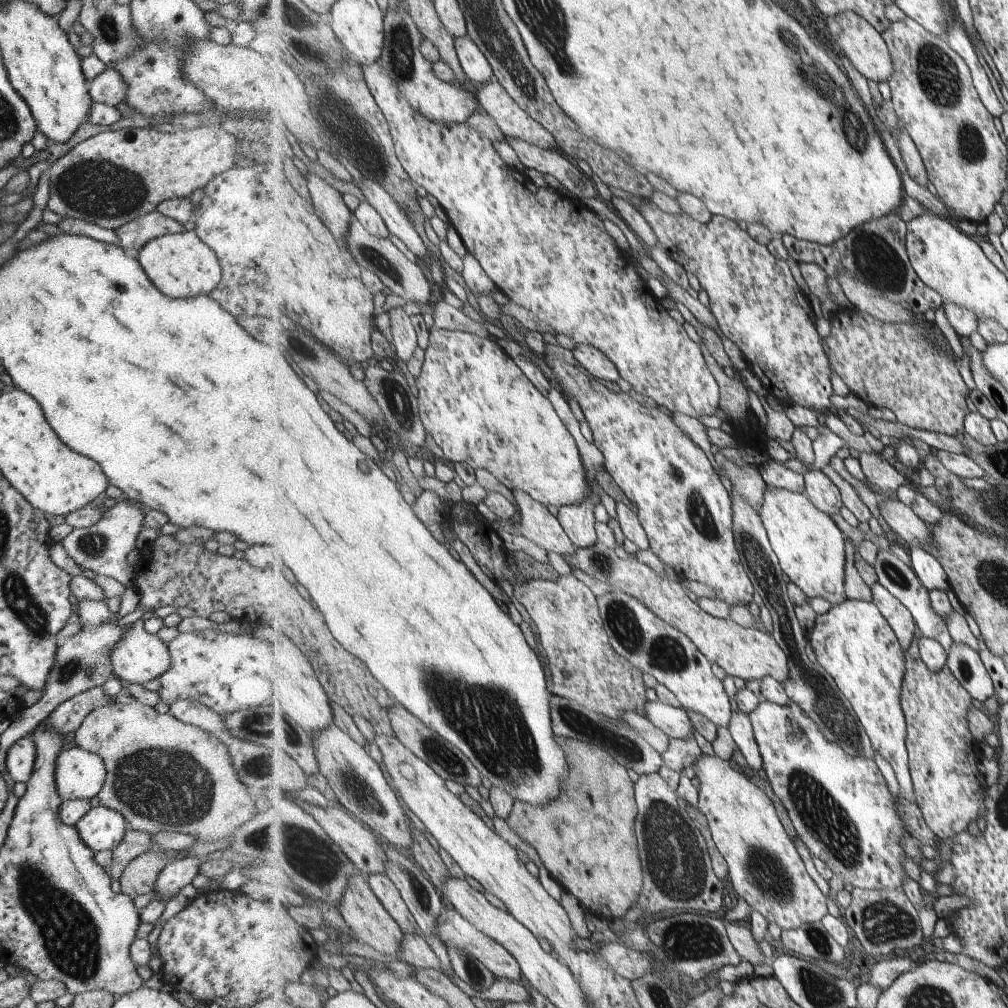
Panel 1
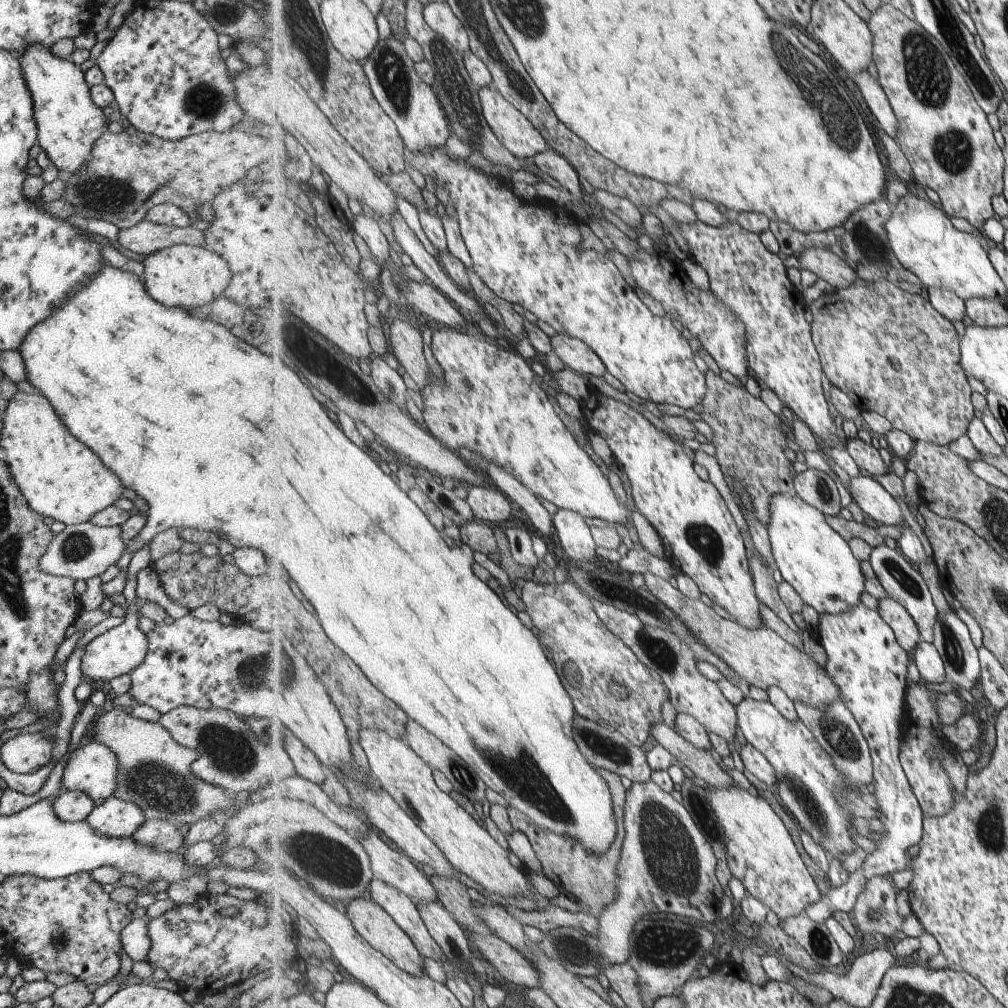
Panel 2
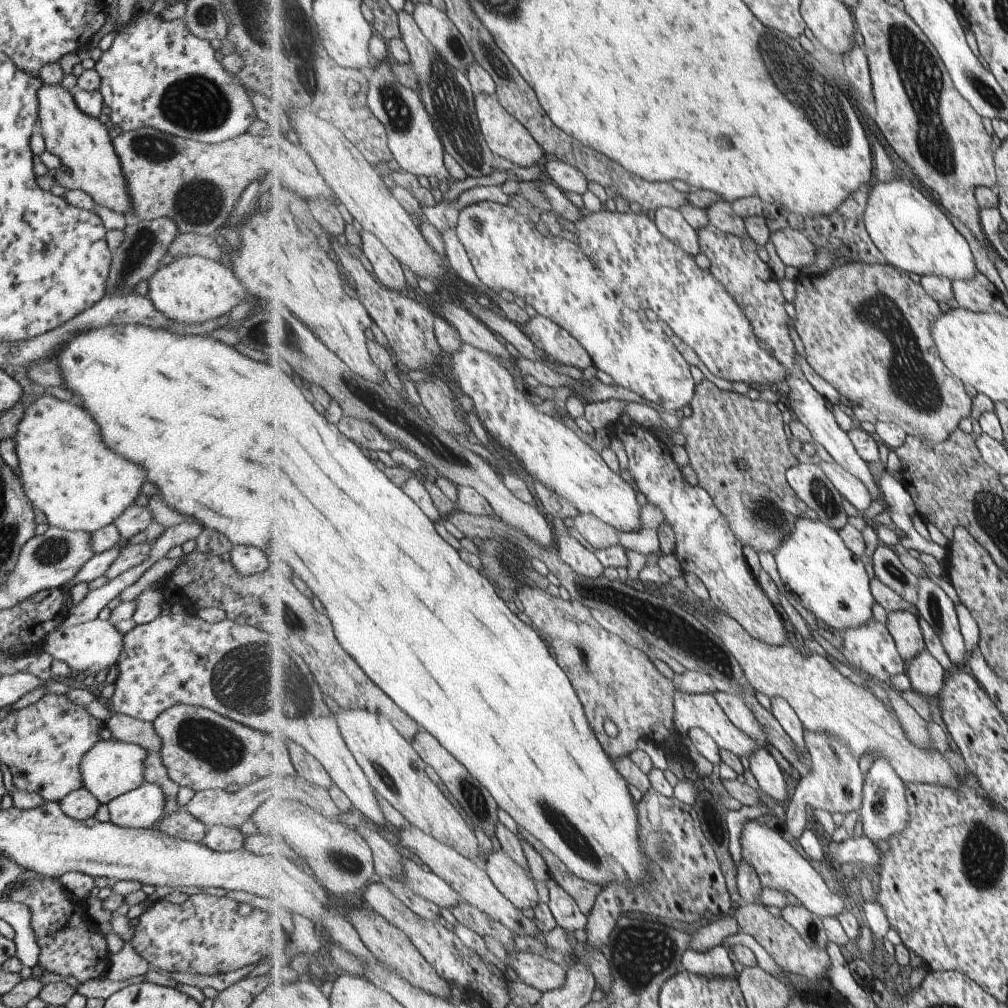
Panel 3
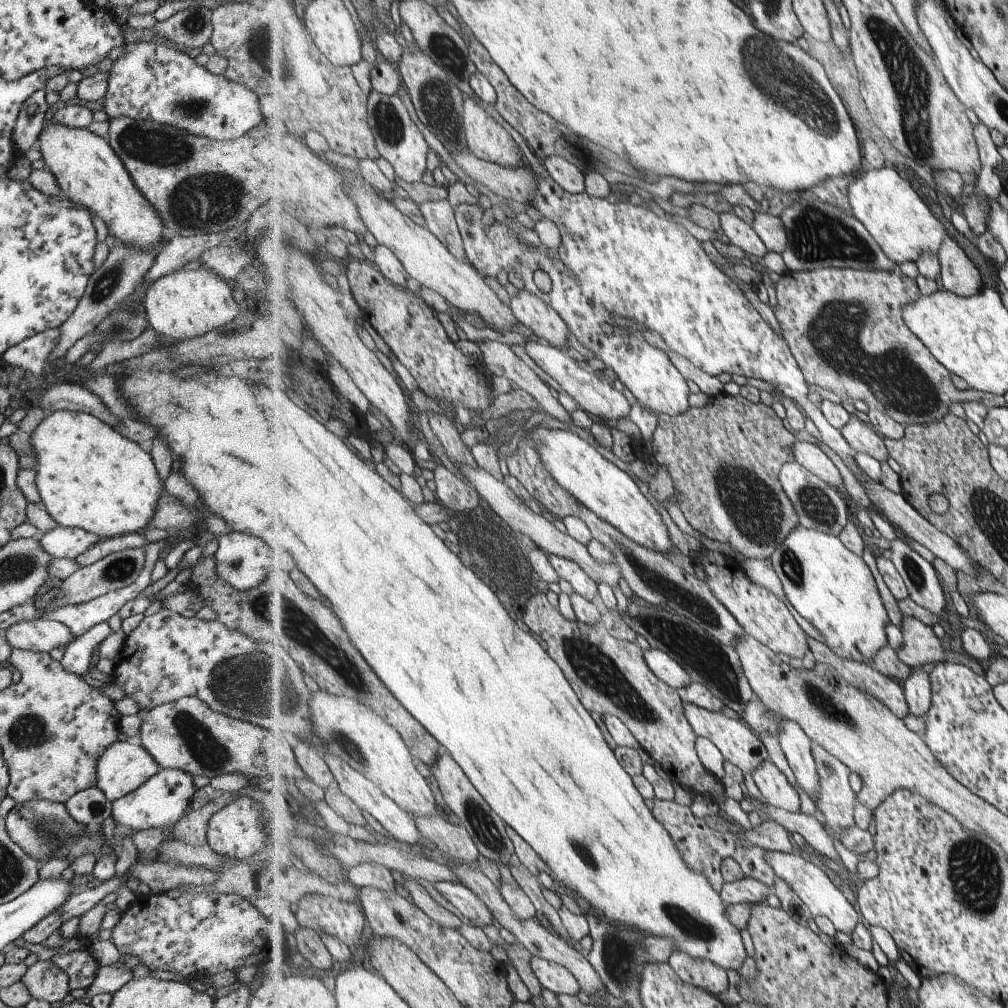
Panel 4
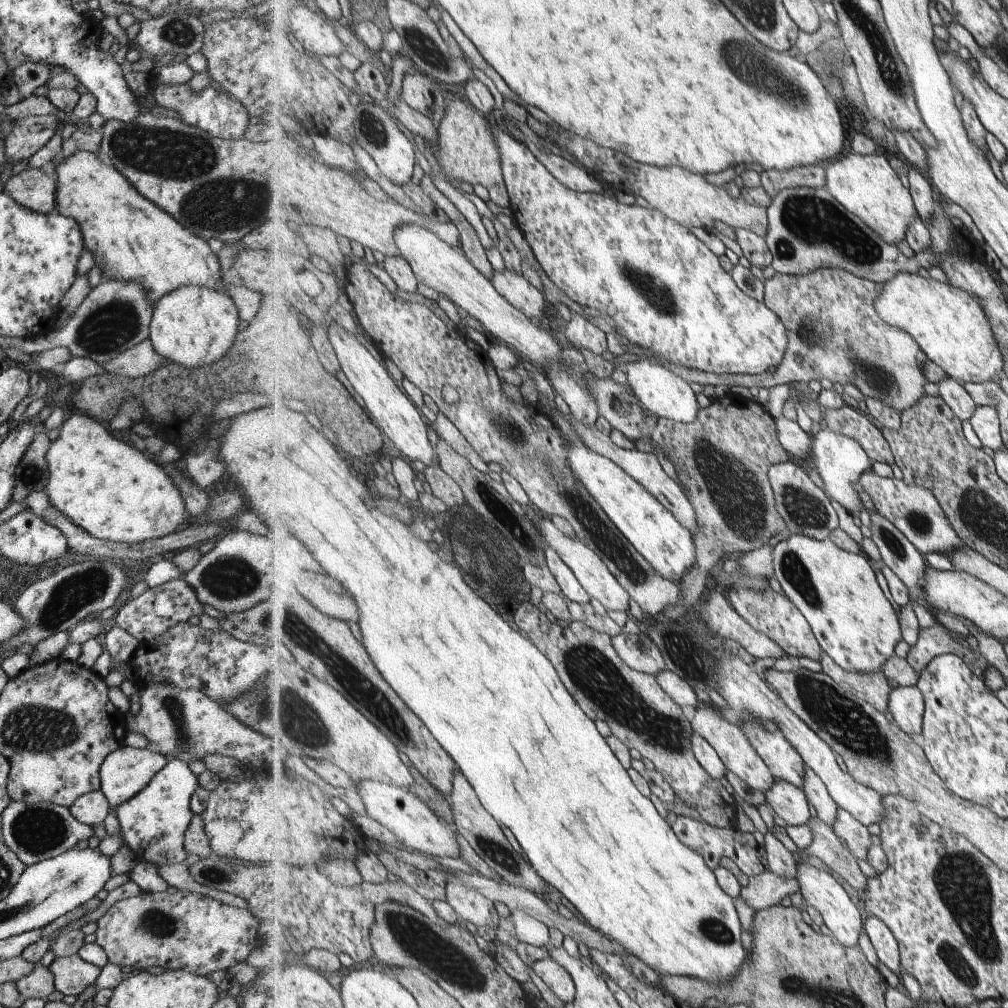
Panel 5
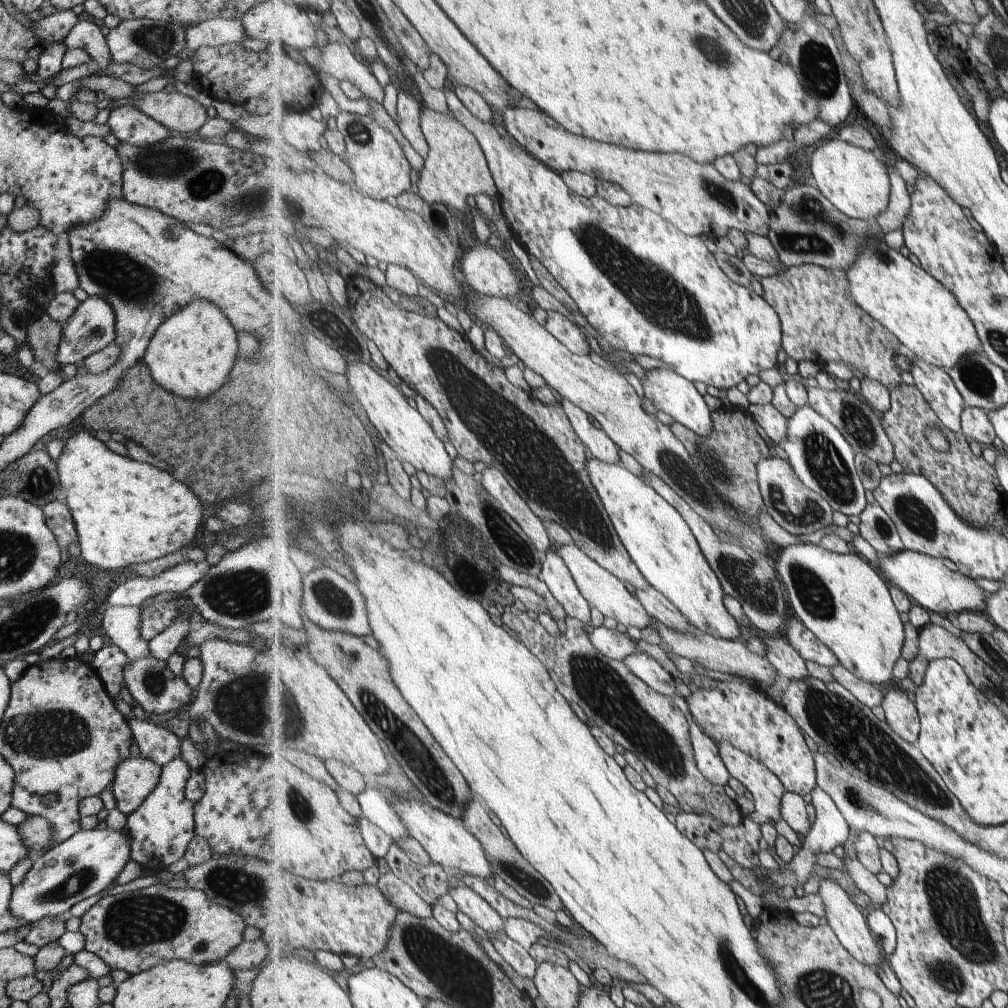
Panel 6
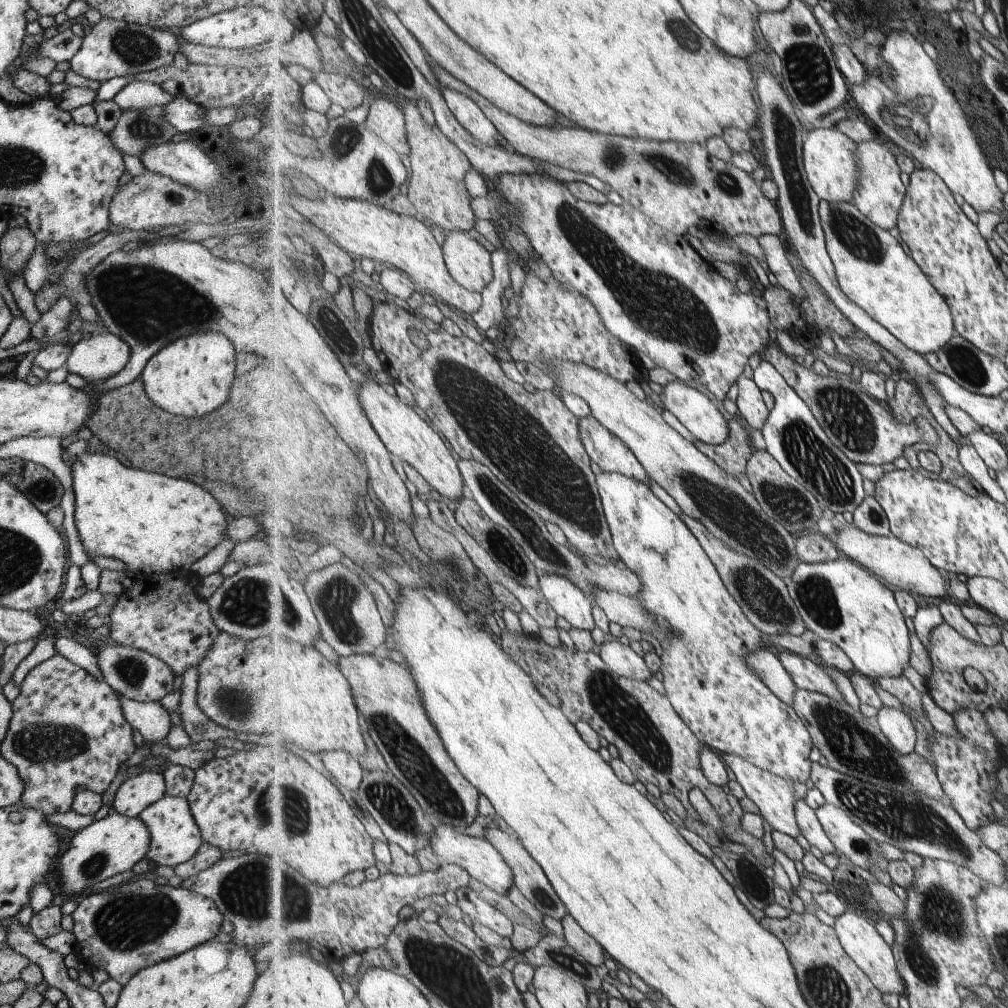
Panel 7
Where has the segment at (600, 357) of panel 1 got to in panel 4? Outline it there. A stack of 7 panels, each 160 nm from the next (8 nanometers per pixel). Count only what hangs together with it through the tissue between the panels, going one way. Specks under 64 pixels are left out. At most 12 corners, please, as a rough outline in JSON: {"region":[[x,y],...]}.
{"region":[[525,289],[512,298],[519,323],[561,350],[569,325],[551,305]]}

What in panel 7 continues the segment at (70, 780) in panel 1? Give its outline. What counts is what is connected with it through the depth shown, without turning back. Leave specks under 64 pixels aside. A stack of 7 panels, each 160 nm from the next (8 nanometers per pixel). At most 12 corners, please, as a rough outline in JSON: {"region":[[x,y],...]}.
{"region":[[159,773],[120,785],[111,805],[136,817],[164,793]]}

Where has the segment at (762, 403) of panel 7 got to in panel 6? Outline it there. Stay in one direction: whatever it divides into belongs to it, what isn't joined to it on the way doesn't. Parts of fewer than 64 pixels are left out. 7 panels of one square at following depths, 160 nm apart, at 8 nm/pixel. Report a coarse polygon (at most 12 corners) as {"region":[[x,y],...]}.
{"region":[[772,403],[747,410],[773,442],[787,438],[789,420]]}

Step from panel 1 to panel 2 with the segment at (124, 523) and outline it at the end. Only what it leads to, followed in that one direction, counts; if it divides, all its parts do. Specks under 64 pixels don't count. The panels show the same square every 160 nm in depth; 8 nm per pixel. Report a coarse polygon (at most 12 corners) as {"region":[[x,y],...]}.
{"region":[[121,527],[54,534],[40,571],[85,581],[124,553]]}

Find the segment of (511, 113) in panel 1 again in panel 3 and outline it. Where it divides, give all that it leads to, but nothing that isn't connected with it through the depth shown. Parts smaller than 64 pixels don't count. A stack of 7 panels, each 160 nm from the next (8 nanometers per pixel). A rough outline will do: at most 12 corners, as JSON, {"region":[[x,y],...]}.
{"region":[[476,93],[482,139],[519,166],[542,165],[542,145],[496,94]]}

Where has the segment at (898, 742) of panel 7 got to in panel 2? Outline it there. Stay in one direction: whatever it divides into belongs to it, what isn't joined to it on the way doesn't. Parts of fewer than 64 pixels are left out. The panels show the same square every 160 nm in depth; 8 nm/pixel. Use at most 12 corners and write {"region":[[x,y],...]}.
{"region":[[922,638],[914,662],[923,680],[949,680],[943,657],[934,643]]}

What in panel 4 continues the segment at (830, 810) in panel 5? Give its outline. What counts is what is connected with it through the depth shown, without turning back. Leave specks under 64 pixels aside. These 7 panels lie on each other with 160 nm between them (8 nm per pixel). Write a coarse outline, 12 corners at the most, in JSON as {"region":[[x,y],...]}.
{"region":[[787,717],[777,740],[798,786],[816,804],[813,741]]}

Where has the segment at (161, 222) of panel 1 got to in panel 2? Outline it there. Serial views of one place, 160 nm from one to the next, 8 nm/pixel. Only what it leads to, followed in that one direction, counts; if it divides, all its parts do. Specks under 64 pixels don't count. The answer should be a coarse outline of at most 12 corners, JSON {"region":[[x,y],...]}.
{"region":[[147,218],[119,229],[119,248],[139,256],[174,244],[204,246],[203,231]]}

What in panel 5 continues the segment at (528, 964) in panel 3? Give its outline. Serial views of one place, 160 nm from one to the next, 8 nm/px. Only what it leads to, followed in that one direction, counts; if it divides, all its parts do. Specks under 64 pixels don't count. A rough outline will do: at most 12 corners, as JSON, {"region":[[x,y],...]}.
{"region":[[551,957],[536,960],[533,970],[565,1002],[574,1002],[574,978]]}

